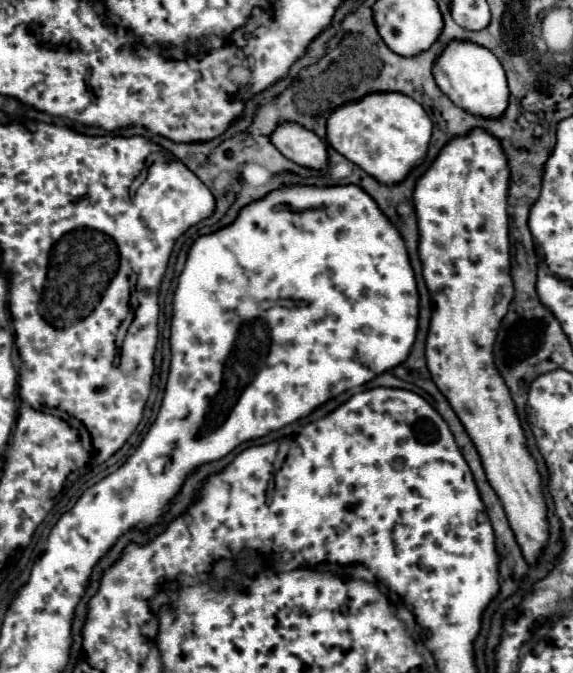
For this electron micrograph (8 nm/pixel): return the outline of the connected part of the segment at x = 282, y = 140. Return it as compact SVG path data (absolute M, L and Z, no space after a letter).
M281 122L281 126L273 130L273 146L299 166L317 170L327 162L325 142L311 130L297 126L297 122Z

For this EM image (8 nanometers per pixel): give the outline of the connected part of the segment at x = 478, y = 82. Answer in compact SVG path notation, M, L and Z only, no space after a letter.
M449 42L437 56L437 62L433 66L433 78L443 94L447 94L459 108L471 114L497 118L507 108L509 88L505 70L497 56L491 50L485 50L483 46L477 46L477 42Z

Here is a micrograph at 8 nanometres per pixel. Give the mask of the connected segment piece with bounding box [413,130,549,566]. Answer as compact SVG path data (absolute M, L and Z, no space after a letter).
M473 130L473 134L465 134L465 138L453 138L453 142L449 142L449 146L437 154L425 174L417 180L413 198L419 224L419 258L423 264L423 278L435 304L425 344L427 368L433 382L449 400L451 408L477 446L489 484L501 498L509 524L517 534L517 544L521 546L523 558L527 564L535 566L549 542L549 520L541 474L537 470L535 458L527 448L525 430L521 428L511 392L505 386L501 374L497 374L497 366L493 366L493 342L497 338L501 318L505 318L513 298L507 214L509 182L509 162L505 154L501 154L497 138L493 138L493 134L485 134L485 130Z

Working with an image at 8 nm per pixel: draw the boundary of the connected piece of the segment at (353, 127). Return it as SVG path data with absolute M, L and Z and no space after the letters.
M397 92L365 94L361 102L349 102L349 106L333 110L327 120L327 142L381 184L401 182L425 158L429 140L431 120L423 106Z

